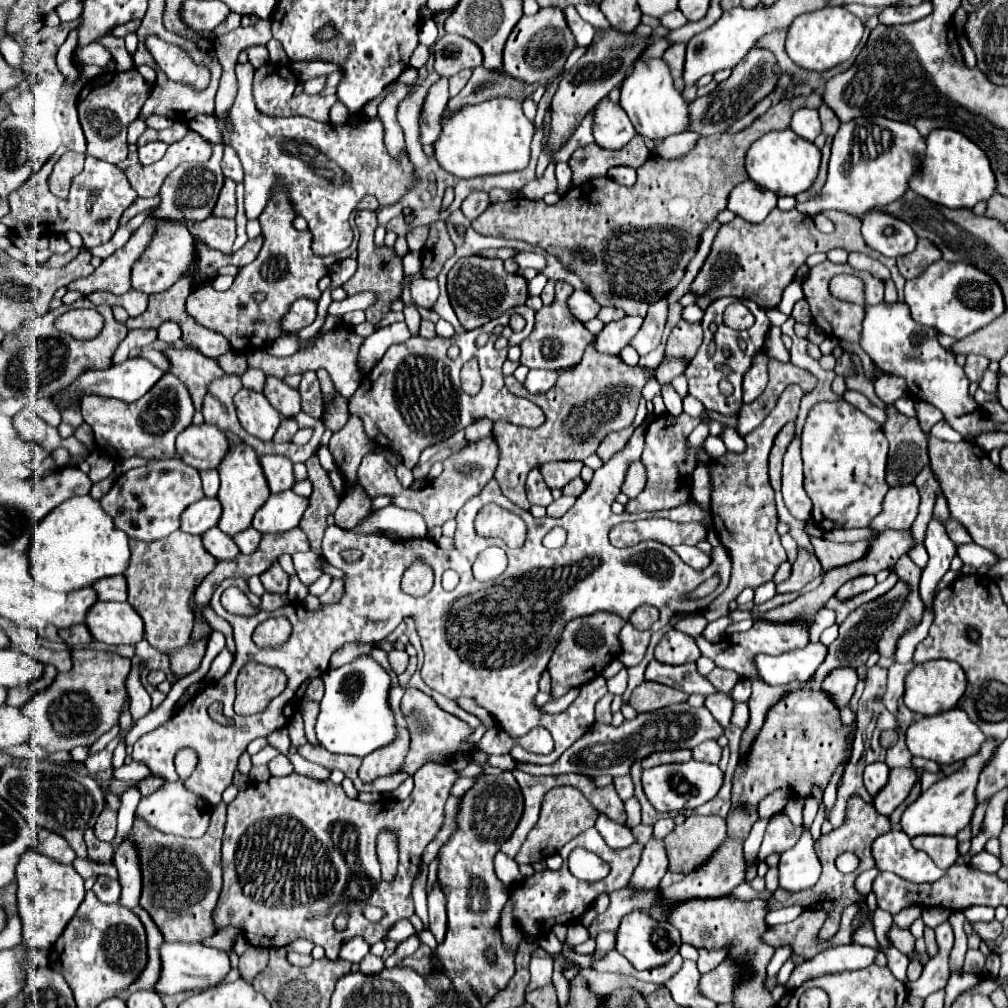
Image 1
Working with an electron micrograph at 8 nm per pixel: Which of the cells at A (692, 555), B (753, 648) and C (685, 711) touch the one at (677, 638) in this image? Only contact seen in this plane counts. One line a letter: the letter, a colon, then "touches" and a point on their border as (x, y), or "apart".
A: apart
B: touches (697, 646)
C: apart

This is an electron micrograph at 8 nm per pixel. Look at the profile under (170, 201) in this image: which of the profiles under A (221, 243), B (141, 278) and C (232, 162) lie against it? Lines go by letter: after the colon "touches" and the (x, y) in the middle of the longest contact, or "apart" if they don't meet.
A: touches (195, 221)
B: touches (169, 218)
C: touches (221, 162)

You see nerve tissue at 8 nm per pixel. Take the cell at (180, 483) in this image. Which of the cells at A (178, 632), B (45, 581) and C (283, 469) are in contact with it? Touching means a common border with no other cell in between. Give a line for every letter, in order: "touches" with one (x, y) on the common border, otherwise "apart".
A: touches (154, 540)
B: touches (112, 520)
C: apart

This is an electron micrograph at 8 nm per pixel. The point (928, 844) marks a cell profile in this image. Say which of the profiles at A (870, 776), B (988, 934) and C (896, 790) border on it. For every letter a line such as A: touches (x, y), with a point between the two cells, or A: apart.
A: apart
B: apart
C: apart

